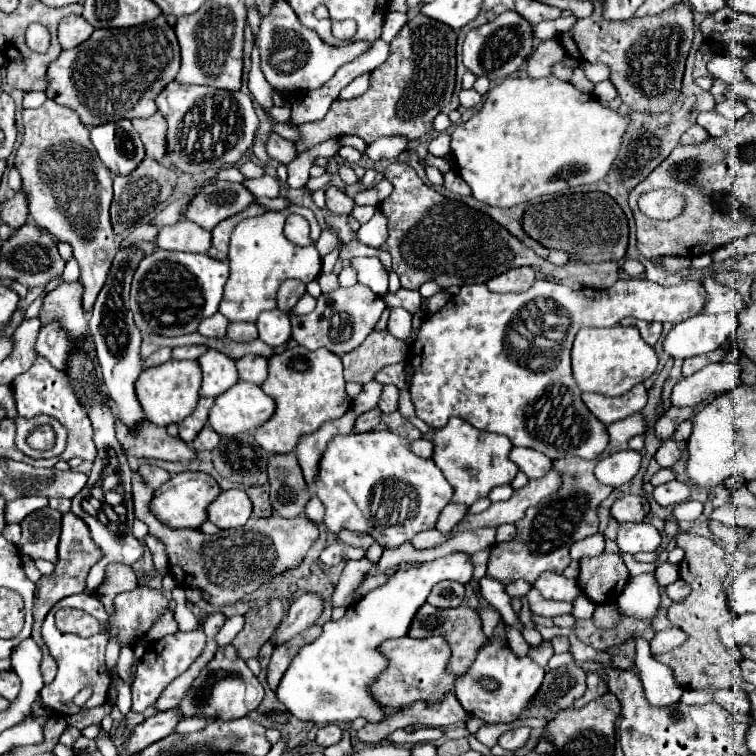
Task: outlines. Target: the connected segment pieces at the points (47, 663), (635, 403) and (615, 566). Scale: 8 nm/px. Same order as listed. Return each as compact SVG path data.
M72 512L64 514L62 516L62 536L60 536L60 546L58 546L58 562L56 562L56 568L50 576L42 576L38 582L36 582L36 598L34 598L34 624L32 624L32 638L34 642L40 646L40 652L42 652L42 664L40 664L40 670L44 674L44 680L52 680L52 676L56 674L56 662L54 658L50 656L48 648L44 646L42 642L42 636L40 636L40 626L46 618L46 614L50 612L50 608L62 600L64 596L70 596L70 594L78 594L78 592L84 592L86 590L86 576L90 572L90 568L100 560L100 548L92 542L90 538L90 532L88 532L88 526L78 518L74 516Z
M636 384L630 392L616 398L590 392L590 394L582 394L582 400L602 424L612 424L616 420L640 412L646 406L646 388L644 384Z
M600 554L580 560L578 586L596 604L616 602L628 582L628 568L618 554Z

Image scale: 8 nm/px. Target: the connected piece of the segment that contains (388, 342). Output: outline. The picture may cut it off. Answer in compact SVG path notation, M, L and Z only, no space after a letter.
M388 330L372 332L356 350L342 356L344 380L366 384L374 380L374 374L388 366L398 364L406 356L406 344L394 338Z

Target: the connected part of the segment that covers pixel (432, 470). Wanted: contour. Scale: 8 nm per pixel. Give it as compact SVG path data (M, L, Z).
M366 432L366 434L346 434L336 436L332 442L328 442L328 448L324 450L318 466L318 474L314 478L314 490L320 498L320 488L328 488L328 476L340 476L342 486L346 488L354 504L360 508L368 522L368 532L374 536L376 542L380 542L384 548L400 546L404 542L410 542L418 532L432 530L440 510L450 502L452 498L452 486L444 478L442 470L426 458L418 458L410 452L410 442L394 432Z

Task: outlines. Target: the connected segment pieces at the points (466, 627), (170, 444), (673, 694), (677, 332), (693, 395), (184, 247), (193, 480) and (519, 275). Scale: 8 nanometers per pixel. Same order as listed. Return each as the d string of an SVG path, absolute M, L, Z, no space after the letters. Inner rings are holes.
M430 604L420 606L420 610L416 612L416 618L412 620L412 626L408 630L408 636L412 638L430 638L430 636L442 636L450 650L452 650L452 658L448 662L448 672L450 674L460 674L462 670L468 670L468 666L472 664L472 660L476 658L476 652L486 644L486 636L482 634L480 628L480 618L476 614L474 608L470 606L458 606L458 608L450 608L450 610L442 610Z
M148 420L140 426L140 434L124 434L124 426L116 422L116 438L132 458L156 458L168 462L196 458L196 450L192 450L182 438L170 436L164 426L160 428Z
M636 638L636 666L640 670L640 680L644 684L646 700L652 708L666 708L676 704L682 696L682 686L678 686L672 678L672 670L664 664L656 662L648 650L648 642Z
M736 312L714 316L700 314L676 324L666 334L666 346L662 348L670 358L682 358L682 360L708 354L720 348L726 342L726 338L736 330L736 326L738 326Z
M730 362L708 364L674 386L672 404L694 406L704 402L710 394L724 394L742 382L740 374L740 368Z
M178 220L172 226L160 228L156 246L162 250L176 250L176 252L208 252L210 232L188 220Z
M182 472L182 474L176 474L174 478L170 478L168 482L164 482L164 486L160 486L158 490L154 490L150 510L166 526L172 526L172 528L200 528L208 518L208 514L206 514L208 504L218 494L220 494L220 486L216 484L216 480L210 474Z
M530 266L512 268L486 282L488 290L492 292L522 292L528 290L532 284L534 284L534 268Z

